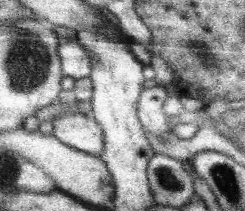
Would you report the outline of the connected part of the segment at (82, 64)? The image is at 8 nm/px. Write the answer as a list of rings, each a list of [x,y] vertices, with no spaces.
[[[61,41],[60,54],[64,75],[73,79],[90,77],[93,73],[93,61],[81,41]]]

